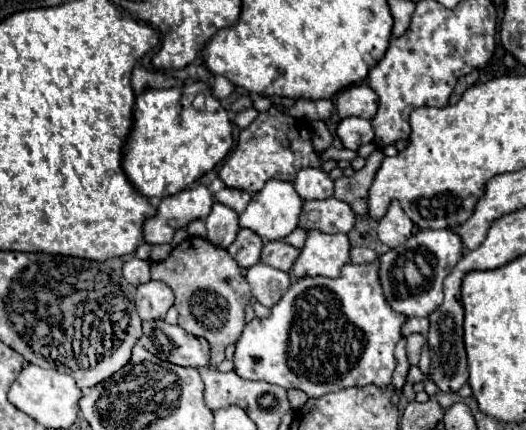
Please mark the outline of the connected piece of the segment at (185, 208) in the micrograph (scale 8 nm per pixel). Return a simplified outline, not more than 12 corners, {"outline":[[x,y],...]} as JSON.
{"outline":[[203,184],[163,198],[143,222],[143,242],[171,242],[177,228],[207,218]]}

